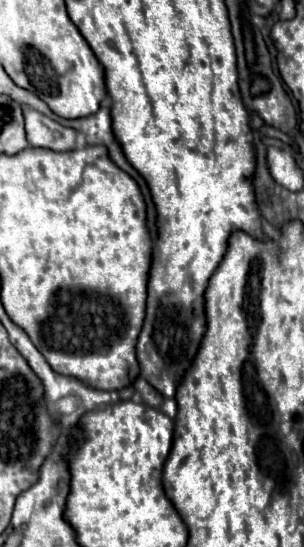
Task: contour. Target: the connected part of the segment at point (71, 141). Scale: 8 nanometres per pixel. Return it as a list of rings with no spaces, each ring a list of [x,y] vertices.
[[[24,108],[26,118],[26,134],[30,146],[50,148],[50,150],[72,150],[76,148],[78,132],[74,128],[66,128],[56,120],[36,112],[34,108]]]

